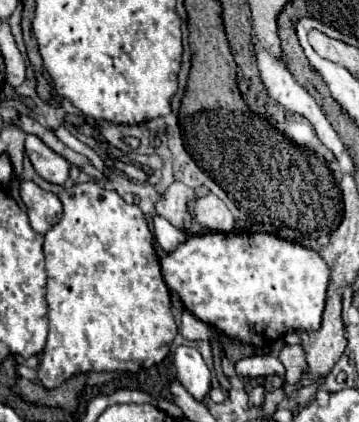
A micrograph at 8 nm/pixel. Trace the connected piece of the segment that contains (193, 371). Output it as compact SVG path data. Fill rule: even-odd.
M179 346L175 352L175 370L179 382L187 388L187 392L195 400L203 402L211 390L211 372L201 354L191 346Z

